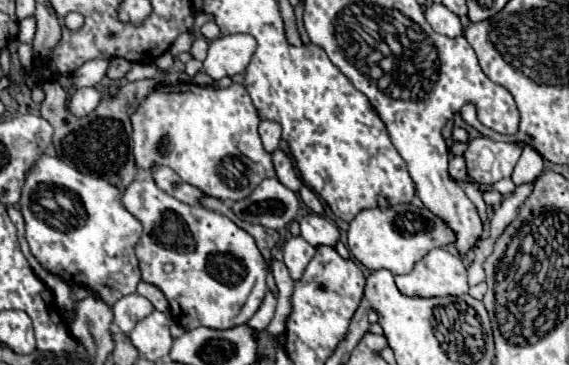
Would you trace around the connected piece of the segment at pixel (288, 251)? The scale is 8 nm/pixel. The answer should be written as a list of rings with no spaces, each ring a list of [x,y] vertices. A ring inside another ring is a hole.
[[[297,236],[291,238],[285,248],[283,248],[283,262],[289,268],[289,274],[293,280],[299,280],[305,266],[309,264],[309,260],[315,254],[315,246],[309,246],[309,242],[305,242],[305,238]]]

